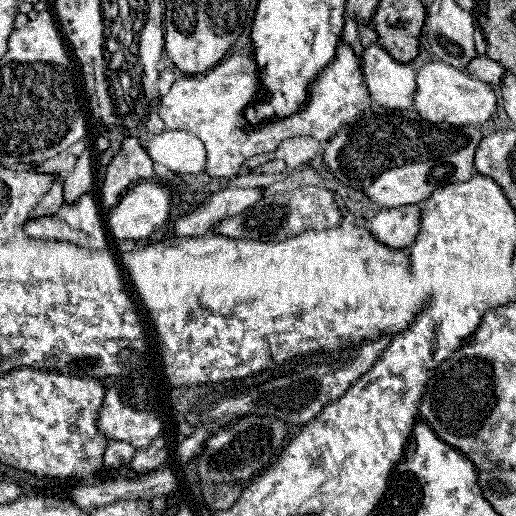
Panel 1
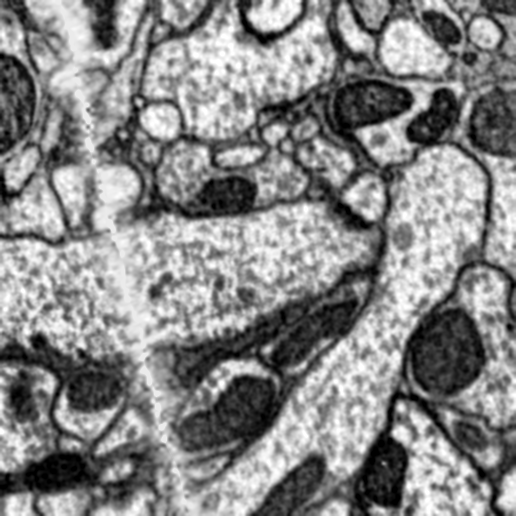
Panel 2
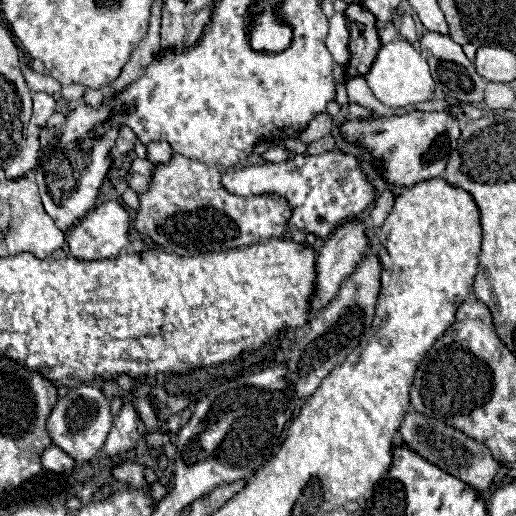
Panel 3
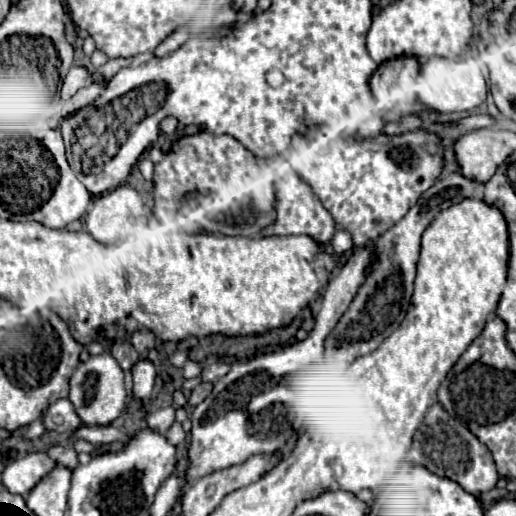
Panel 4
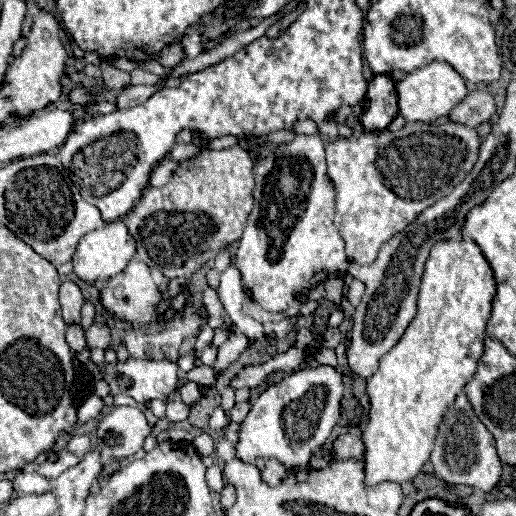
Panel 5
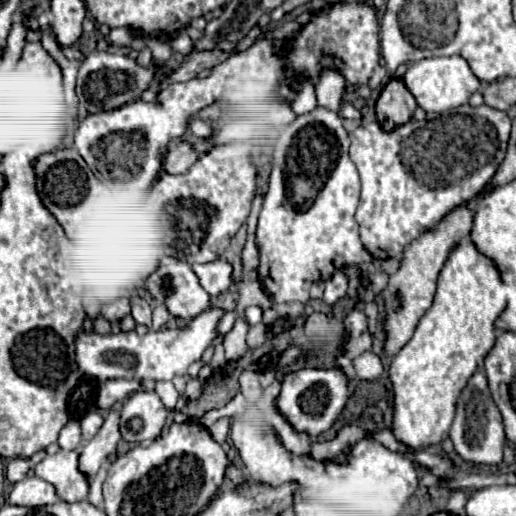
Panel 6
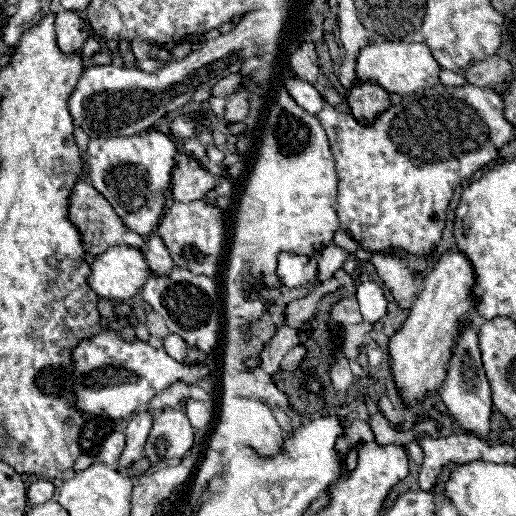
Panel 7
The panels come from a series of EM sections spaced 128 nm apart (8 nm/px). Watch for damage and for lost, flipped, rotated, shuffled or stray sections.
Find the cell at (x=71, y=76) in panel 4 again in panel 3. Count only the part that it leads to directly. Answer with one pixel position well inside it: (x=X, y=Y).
(x=44, y=105)

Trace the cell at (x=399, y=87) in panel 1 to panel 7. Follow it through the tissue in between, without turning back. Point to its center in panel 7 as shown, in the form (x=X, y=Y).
(x=445, y=5)

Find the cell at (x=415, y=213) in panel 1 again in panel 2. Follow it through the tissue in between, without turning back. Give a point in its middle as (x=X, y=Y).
(x=367, y=195)

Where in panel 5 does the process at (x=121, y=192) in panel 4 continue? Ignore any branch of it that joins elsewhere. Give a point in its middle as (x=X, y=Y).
(x=101, y=254)

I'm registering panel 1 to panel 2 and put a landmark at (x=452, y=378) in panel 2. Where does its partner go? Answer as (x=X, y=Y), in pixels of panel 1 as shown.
(x=477, y=423)

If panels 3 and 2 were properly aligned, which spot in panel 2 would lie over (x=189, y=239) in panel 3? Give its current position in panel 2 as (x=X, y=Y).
(x=193, y=209)

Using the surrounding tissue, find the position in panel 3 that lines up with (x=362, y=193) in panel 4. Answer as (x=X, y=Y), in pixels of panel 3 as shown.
(x=320, y=199)

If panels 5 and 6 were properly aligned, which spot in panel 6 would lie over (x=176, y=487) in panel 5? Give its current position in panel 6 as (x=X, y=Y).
(x=189, y=472)

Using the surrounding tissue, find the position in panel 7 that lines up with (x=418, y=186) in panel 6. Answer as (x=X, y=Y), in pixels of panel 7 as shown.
(x=404, y=173)

